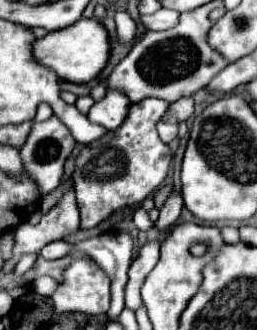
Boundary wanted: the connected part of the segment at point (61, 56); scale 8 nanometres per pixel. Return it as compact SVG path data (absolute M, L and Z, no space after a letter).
M81 18L73 26L49 32L45 38L37 40L35 56L39 56L39 62L43 62L45 66L51 66L59 78L85 84L99 78L99 74L105 70L111 56L111 40L103 22L99 22L97 18Z

